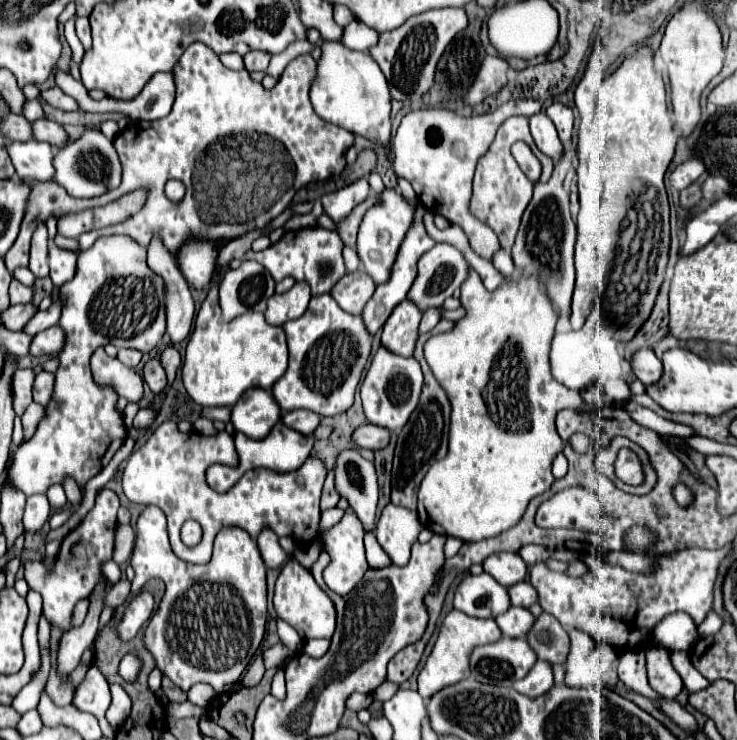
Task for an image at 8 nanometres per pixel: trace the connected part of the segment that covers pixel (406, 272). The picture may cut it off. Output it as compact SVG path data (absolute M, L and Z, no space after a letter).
M418 204L416 214L414 214L414 220L412 220L412 224L410 224L410 228L408 228L408 232L406 232L402 244L400 244L398 254L396 254L396 260L394 260L394 266L392 266L392 272L390 272L388 282L376 286L376 292L372 294L372 298L368 300L368 304L366 304L364 310L362 310L364 326L368 328L368 332L370 332L372 336L384 326L384 322L386 322L386 318L390 316L392 308L394 308L396 304L400 304L402 300L408 298L408 290L410 290L410 286L412 286L412 282L414 282L414 278L416 278L416 262L418 262L418 258L420 258L424 252L428 252L428 248L432 248L432 244L436 244L436 242L428 236L426 228L424 228L424 220L422 220L424 214L426 214L426 208L424 208L422 204Z

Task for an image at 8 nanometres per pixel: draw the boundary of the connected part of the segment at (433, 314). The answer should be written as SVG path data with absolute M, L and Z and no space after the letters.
M428 308L424 314L422 314L422 322L420 322L420 334L424 332L430 332L436 324L440 322L440 312L436 308Z

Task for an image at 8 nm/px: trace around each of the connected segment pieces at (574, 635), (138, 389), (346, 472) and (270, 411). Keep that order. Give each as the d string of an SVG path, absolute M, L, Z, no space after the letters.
M570 632L570 652L564 662L566 676L564 686L570 688L592 688L598 686L604 672L614 664L618 658L616 652L608 644L592 644L584 632Z
M96 348L96 352L90 358L92 374L98 384L112 384L118 392L118 396L128 398L130 402L138 402L144 392L142 378L130 370L128 366L120 364L120 360L110 358L104 348Z
M356 448L344 450L336 460L336 488L348 498L350 508L360 518L364 532L374 532L378 484L374 464L360 456Z
M248 388L248 392L244 392L232 406L230 422L238 432L250 438L264 438L280 420L280 414L282 412L276 408L272 394L264 392L262 388Z

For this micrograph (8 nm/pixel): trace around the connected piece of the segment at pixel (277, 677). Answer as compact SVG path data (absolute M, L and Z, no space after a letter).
M276 668L276 674L274 674L274 680L272 680L272 694L276 698L284 698L286 696L286 686L284 686L284 670L282 668Z

